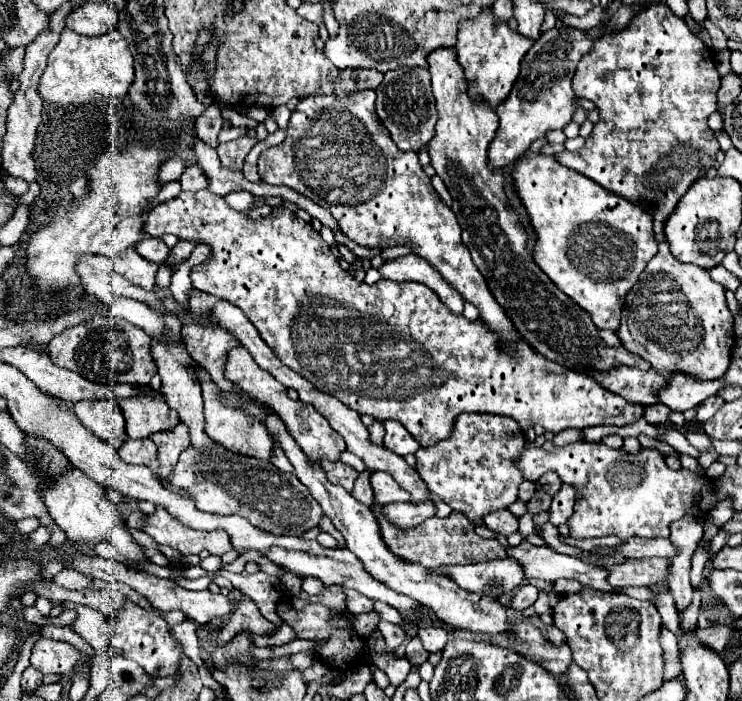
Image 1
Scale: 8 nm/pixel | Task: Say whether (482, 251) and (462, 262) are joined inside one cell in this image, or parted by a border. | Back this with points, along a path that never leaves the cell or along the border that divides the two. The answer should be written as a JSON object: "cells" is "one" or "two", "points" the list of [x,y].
{"cells":"two","points":[[451,207],[460,224],[461,238],[465,248],[468,248],[476,267],[484,275],[490,291],[492,291],[496,301],[500,304]]}

